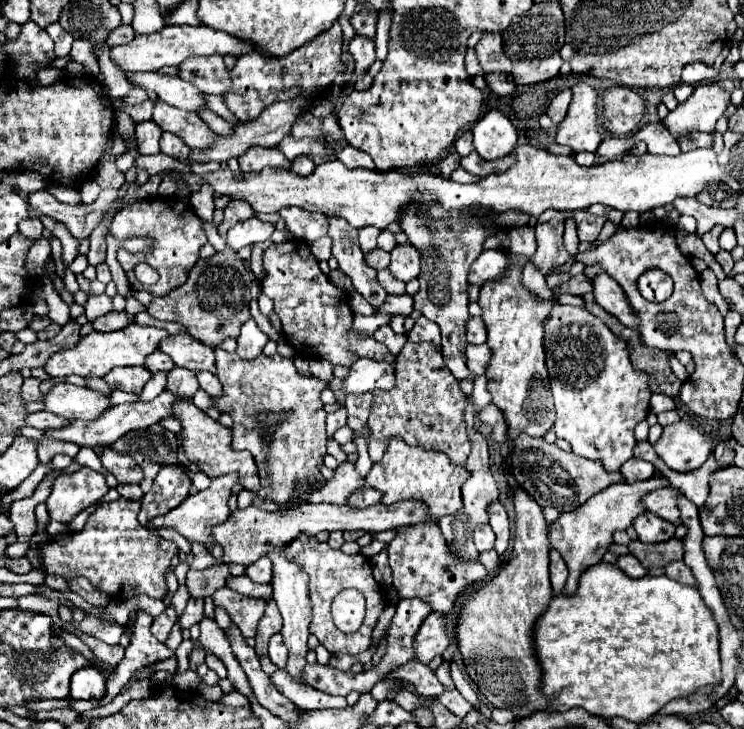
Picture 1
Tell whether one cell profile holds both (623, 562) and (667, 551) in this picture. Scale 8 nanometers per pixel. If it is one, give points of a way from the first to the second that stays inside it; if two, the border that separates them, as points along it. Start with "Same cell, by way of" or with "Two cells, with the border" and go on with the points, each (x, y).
Two cells, with the border (630, 553), (633, 554), (633, 556), (636, 556), (639, 559), (639, 562), (641, 562), (641, 564), (645, 566), (645, 568), (649, 569)

